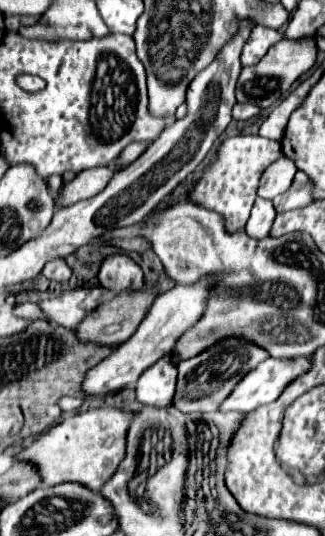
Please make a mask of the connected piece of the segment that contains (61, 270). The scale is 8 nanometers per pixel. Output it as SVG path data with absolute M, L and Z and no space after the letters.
M53 258L51 262L45 264L43 274L45 274L47 278L51 278L51 280L61 282L61 280L69 280L69 278L71 278L71 268L67 266L65 258Z

